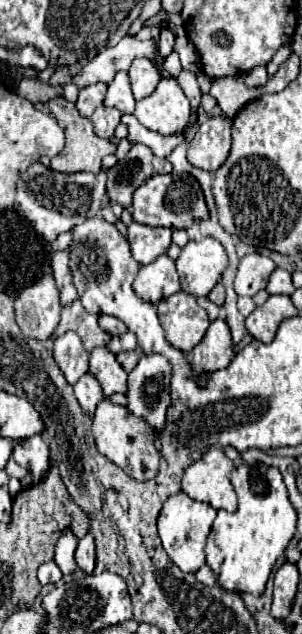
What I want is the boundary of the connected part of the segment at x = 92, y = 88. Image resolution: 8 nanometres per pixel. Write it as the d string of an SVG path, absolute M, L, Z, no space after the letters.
M92 83L92 85L82 87L80 89L80 95L78 95L78 101L76 101L76 107L78 107L80 115L90 117L92 111L98 105L102 105L104 95L106 95L106 85L104 83Z

